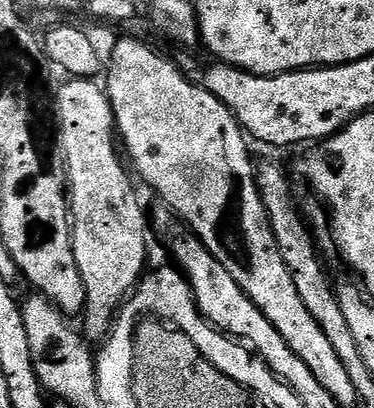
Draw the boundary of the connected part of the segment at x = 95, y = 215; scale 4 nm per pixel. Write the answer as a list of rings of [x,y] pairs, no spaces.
[[[70,78],[65,82],[67,84],[58,92],[56,135],[58,143],[62,145],[62,153],[66,155],[74,253],[86,291],[84,336],[87,341],[102,342],[109,337],[110,329],[114,327],[116,313],[147,271],[148,212],[146,216],[134,193],[131,173],[120,155],[116,143],[114,111],[105,87],[94,78]]]

